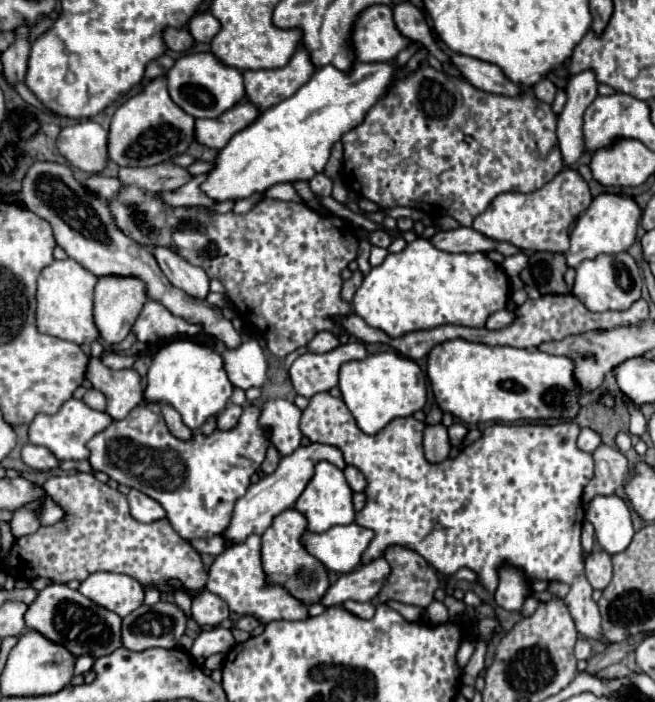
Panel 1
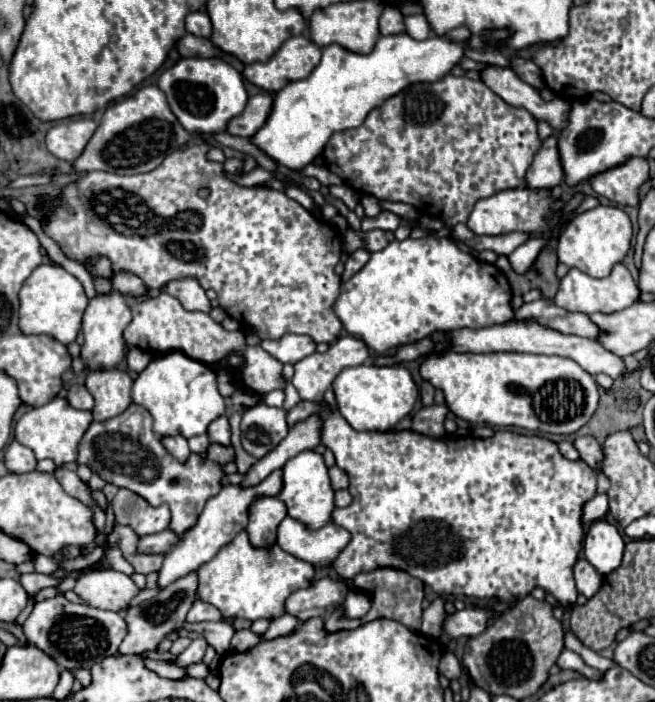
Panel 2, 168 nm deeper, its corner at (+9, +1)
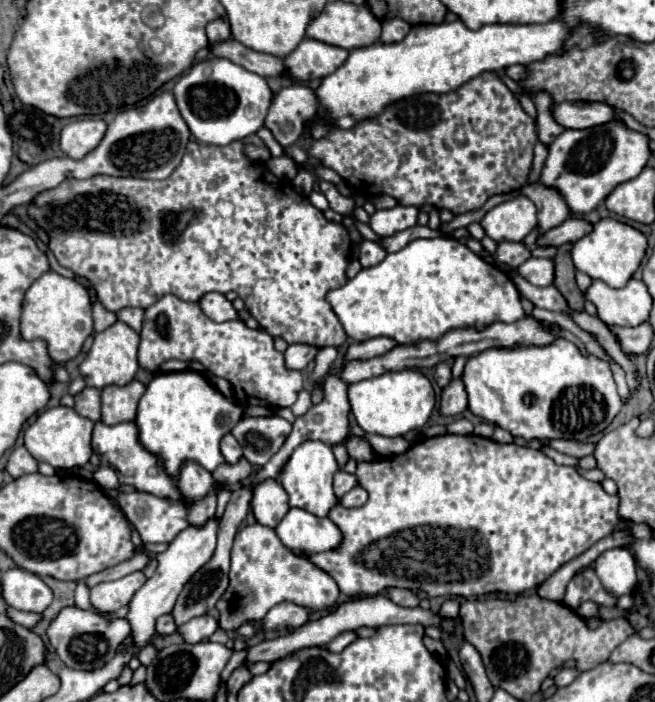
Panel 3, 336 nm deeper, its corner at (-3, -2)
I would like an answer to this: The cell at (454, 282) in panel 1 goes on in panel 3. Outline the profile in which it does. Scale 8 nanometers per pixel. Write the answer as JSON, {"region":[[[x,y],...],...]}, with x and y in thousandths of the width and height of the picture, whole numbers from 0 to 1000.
{"region":[[[678,336],[629,342],[620,353],[592,362],[580,376],[550,385],[522,410],[501,416],[498,425],[519,453],[528,476],[544,487],[589,479],[602,481],[608,490],[629,490],[638,484],[669,484],[690,467],[739,467],[751,459],[788,459],[803,450],[794,430],[794,416],[773,387],[727,365],[705,345]]]}

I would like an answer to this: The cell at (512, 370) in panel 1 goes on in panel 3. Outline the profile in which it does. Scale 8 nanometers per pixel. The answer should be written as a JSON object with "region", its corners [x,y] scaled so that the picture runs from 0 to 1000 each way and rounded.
{"region":[[[858,481],[837,496],[818,496],[818,493],[788,499],[751,496],[727,507],[718,507],[708,521],[705,544],[715,558],[715,581],[724,593],[733,593],[748,604],[760,604],[782,621],[797,621],[803,627],[864,624],[892,630],[898,621],[919,615],[937,598],[937,593],[947,587],[950,578],[928,519],[907,507],[889,507],[879,490]]]}

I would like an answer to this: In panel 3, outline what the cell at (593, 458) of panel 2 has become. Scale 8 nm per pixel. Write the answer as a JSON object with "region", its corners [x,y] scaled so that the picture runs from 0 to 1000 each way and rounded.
{"region":[[[840,627],[837,635],[849,638],[852,644],[861,644],[867,650],[876,650],[876,652],[898,650],[910,638],[910,632],[904,632],[904,630],[879,630],[879,627]]]}

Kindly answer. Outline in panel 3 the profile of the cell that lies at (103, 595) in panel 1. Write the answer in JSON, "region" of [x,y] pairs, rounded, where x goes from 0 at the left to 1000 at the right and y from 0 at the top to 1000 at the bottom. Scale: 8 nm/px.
{"region":[[[202,815],[174,829],[153,829],[137,838],[137,860],[156,872],[180,869],[198,858],[198,852],[220,835],[220,829],[223,821],[217,815]]]}

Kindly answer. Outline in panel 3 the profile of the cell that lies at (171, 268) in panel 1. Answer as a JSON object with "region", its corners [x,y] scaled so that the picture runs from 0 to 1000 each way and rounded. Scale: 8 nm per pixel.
{"region":[[[318,416],[315,422],[308,422],[305,427],[305,439],[311,442],[311,447],[330,459],[345,459],[345,456],[360,456],[363,447],[354,439],[354,430],[348,430],[339,419],[333,416]]]}

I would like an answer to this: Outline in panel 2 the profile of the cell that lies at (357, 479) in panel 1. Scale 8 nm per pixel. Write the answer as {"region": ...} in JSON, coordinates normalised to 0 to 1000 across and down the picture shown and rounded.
{"region":[[[504,665],[504,685],[507,685],[507,697],[528,697],[531,694],[531,677],[519,668],[519,665]]]}

